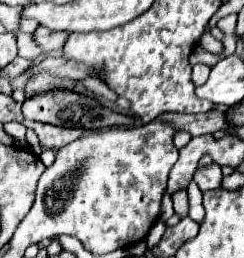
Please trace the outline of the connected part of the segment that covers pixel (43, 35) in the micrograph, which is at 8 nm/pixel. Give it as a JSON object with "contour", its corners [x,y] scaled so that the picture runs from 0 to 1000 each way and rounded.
{"contour":[[[160,101],[143,116],[135,147],[143,147],[143,163],[160,171],[160,186],[176,202],[217,202],[217,194],[242,194],[250,186],[250,163],[266,163],[275,132],[266,124],[201,124],[176,101]]]}

